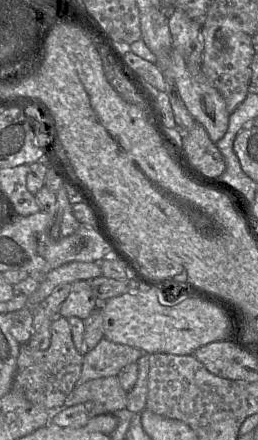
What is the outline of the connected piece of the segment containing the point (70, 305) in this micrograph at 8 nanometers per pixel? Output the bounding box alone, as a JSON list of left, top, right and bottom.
[59,280,99,320]

